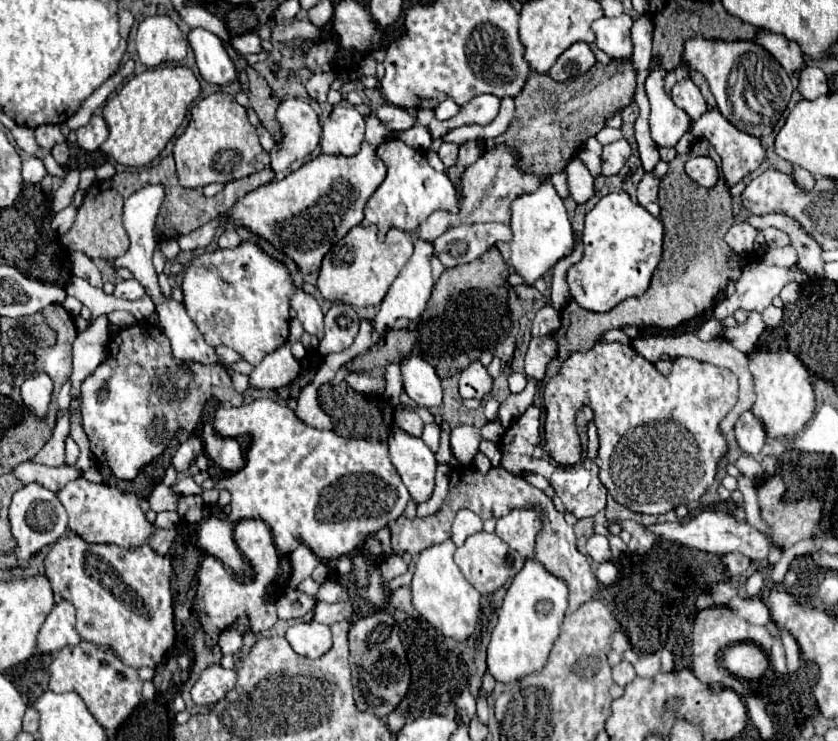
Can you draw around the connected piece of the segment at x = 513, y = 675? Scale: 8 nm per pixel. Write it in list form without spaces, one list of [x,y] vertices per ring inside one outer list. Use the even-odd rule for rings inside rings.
[[[527,559],[523,569],[515,575],[511,587],[505,593],[497,625],[491,633],[491,641],[487,647],[487,671],[493,675],[493,679],[501,683],[511,683],[531,673],[539,673],[545,667],[553,641],[559,635],[565,611],[565,581],[557,579],[555,575],[549,575],[549,571],[541,567],[541,563]]]

